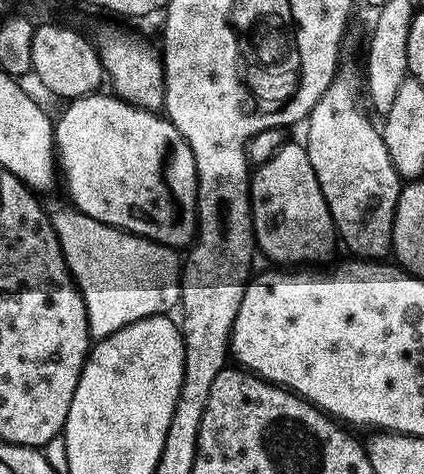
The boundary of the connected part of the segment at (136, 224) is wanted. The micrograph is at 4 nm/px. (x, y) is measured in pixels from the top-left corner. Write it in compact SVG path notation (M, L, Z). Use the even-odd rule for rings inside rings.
M95 92L85 94L83 98L76 98L65 103L62 115L54 122L54 156L56 170L60 175L60 182L66 185L66 194L70 197L69 205L79 210L84 216L90 216L94 220L102 221L106 225L114 226L117 230L127 230L129 234L138 234L150 242L159 242L161 246L171 248L189 247L194 241L196 233L196 211L198 208L198 177L196 176L196 164L184 136L170 123L170 119L153 110L145 110L139 106L128 104L123 98L113 93Z

